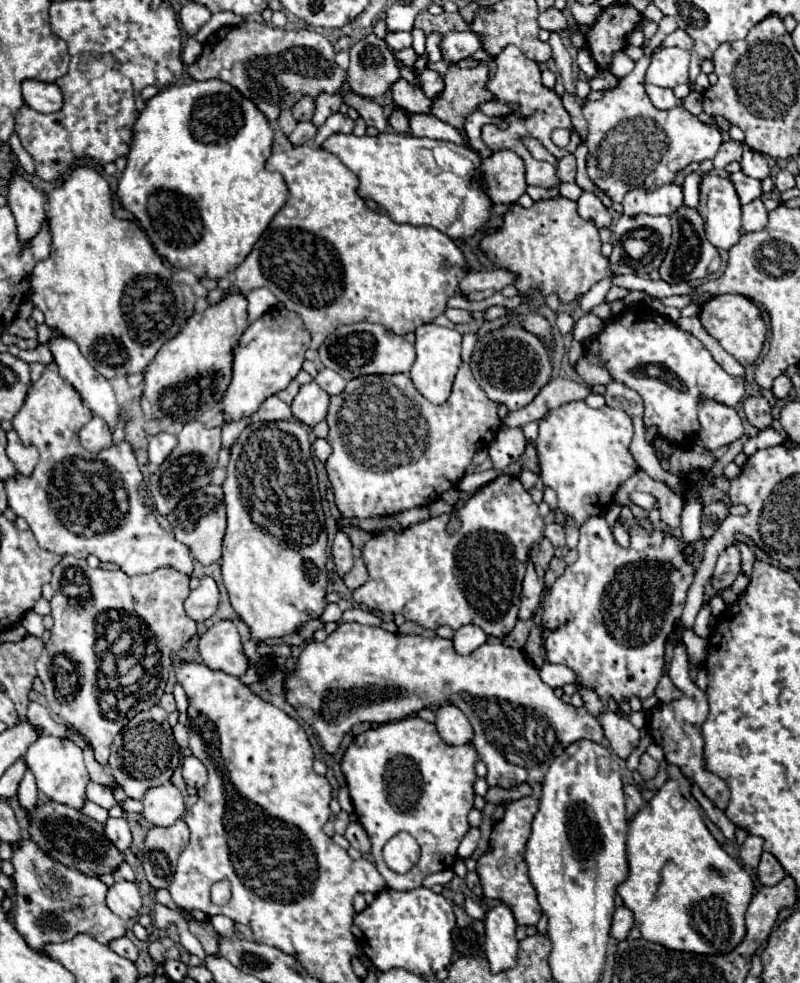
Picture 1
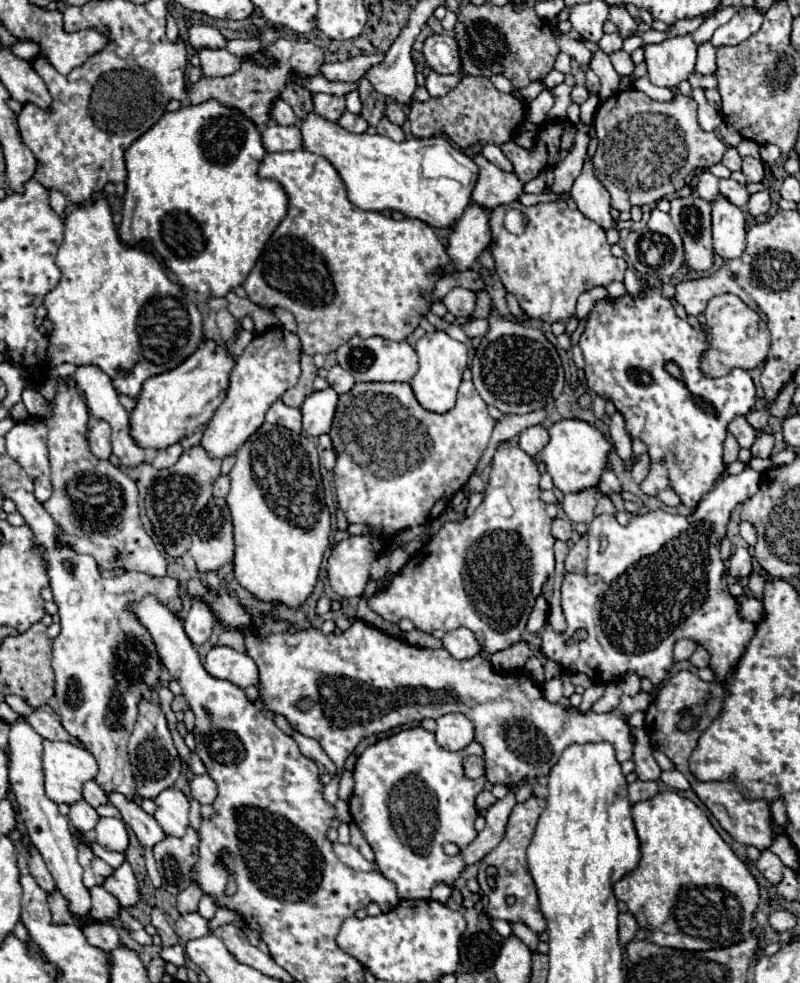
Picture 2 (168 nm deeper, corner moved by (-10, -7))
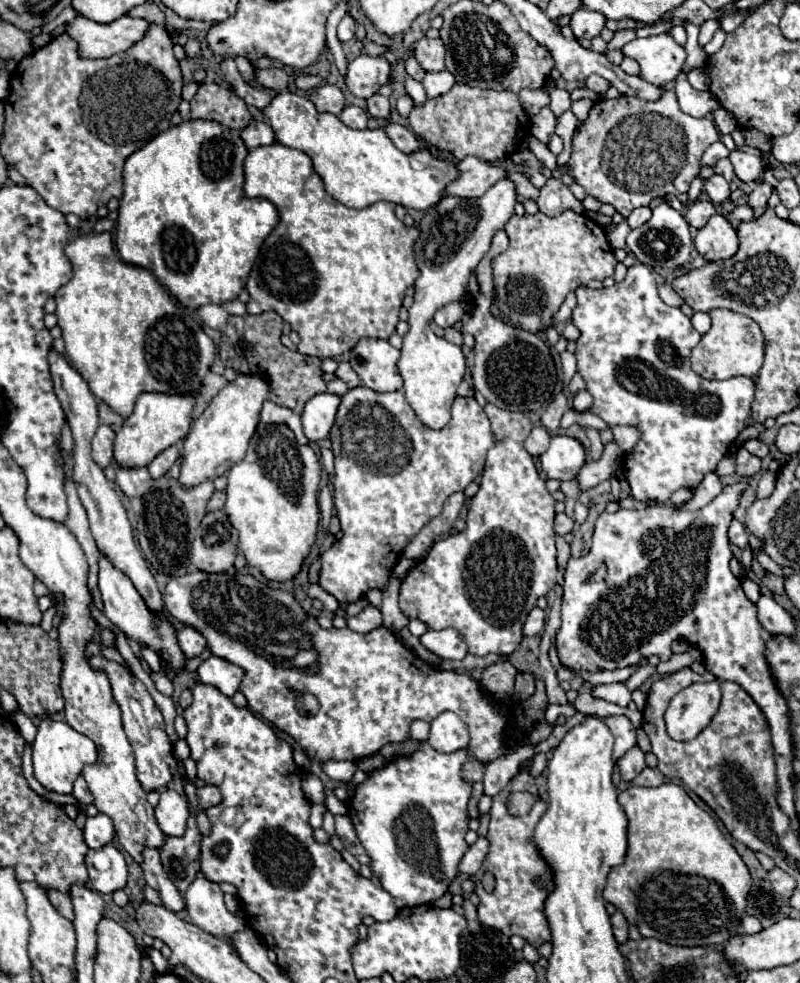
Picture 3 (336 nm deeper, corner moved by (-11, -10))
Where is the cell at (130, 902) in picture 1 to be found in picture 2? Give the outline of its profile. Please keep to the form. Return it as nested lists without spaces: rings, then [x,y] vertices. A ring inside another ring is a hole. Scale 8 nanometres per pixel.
[[[123,861],[121,867],[113,869],[113,873],[103,881],[101,887],[107,889],[111,895],[115,895],[119,903],[125,907],[133,907],[139,901],[139,887],[133,869],[127,861]]]

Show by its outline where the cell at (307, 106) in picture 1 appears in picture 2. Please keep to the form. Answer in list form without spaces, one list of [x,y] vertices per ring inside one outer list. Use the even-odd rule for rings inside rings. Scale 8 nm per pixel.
[[[287,83],[281,91],[281,97],[285,103],[291,105],[291,109],[295,111],[297,117],[307,115],[307,111],[313,109],[313,101],[311,101],[311,93],[307,89],[303,89],[299,83]]]

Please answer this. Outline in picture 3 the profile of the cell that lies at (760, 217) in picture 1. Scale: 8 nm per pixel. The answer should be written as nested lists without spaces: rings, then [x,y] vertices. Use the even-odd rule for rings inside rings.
[[[760,182],[760,184],[748,194],[748,206],[750,206],[752,210],[756,210],[756,212],[764,210],[764,208],[768,206],[768,198],[770,198],[770,194],[772,194],[772,186]]]

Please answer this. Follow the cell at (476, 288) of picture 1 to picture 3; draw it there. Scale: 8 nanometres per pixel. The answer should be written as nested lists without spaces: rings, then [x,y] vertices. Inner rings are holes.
[[[450,302],[448,306],[442,306],[440,310],[436,310],[434,322],[436,322],[440,328],[446,328],[446,326],[456,324],[462,316],[464,316],[462,304],[460,304],[460,302]]]

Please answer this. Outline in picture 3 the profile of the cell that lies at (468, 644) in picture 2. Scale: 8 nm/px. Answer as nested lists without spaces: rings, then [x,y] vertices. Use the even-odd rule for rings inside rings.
[[[452,628],[430,630],[420,638],[420,642],[442,660],[462,660],[468,654],[464,636]]]

